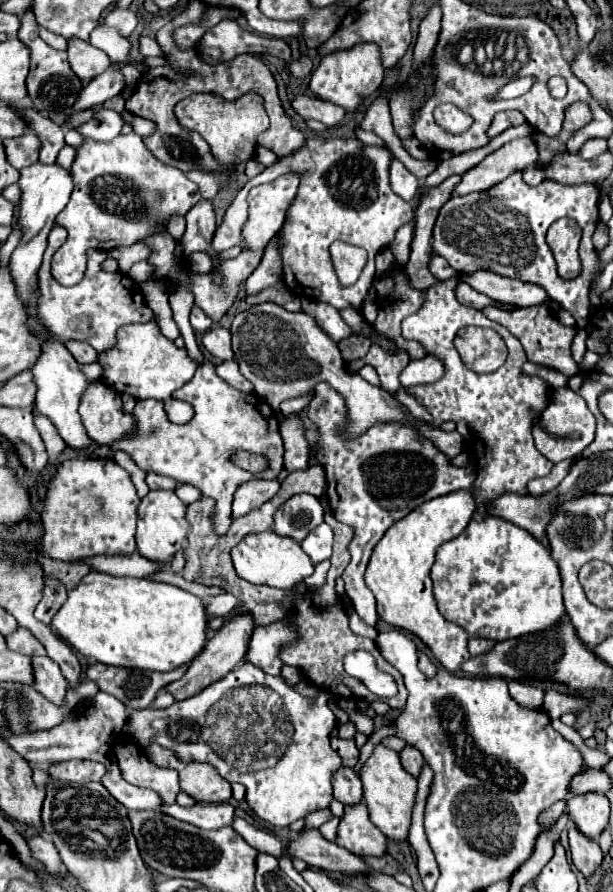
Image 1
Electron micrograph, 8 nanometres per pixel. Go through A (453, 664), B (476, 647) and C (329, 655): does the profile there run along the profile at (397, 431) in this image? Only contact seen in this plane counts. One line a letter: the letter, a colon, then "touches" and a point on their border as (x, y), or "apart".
A: touches (384, 534)
B: apart
C: touches (351, 539)

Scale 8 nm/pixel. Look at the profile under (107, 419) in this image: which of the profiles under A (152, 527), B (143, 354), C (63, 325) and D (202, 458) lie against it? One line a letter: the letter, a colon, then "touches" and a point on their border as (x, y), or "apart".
A: apart
B: touches (111, 387)
C: apart
D: touches (130, 436)

